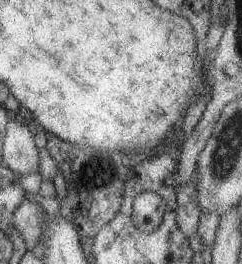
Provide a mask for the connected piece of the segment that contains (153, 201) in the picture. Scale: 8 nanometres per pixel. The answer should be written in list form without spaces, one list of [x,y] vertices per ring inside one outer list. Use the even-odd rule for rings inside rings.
[[[144,191],[133,198],[130,219],[139,231],[149,233],[160,226],[166,209],[165,200],[157,192]]]

